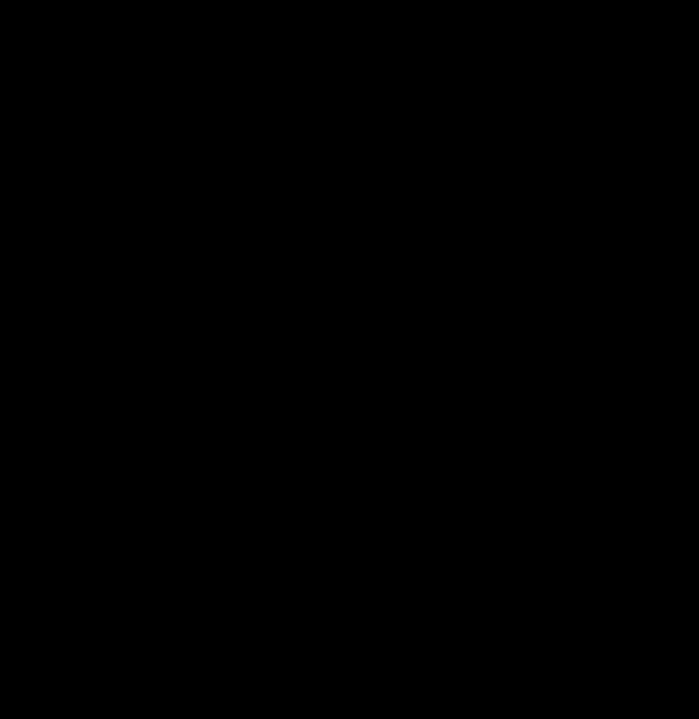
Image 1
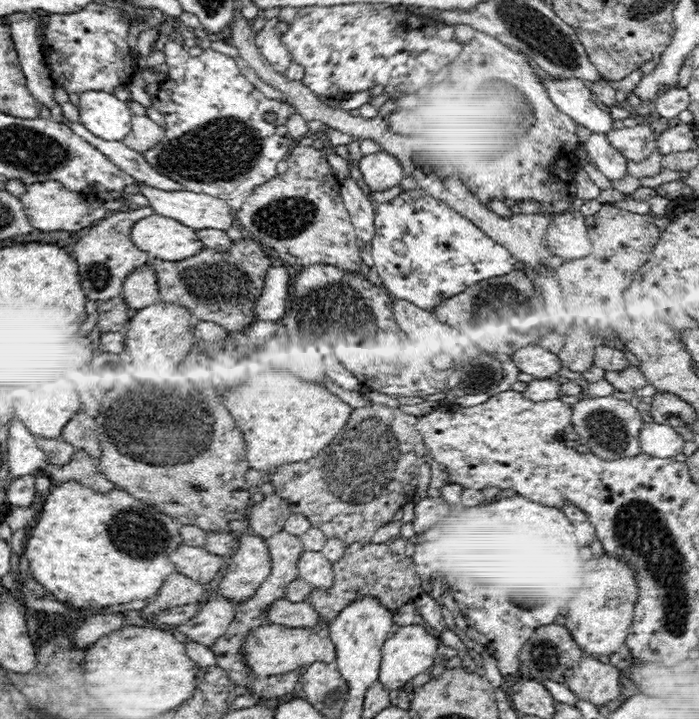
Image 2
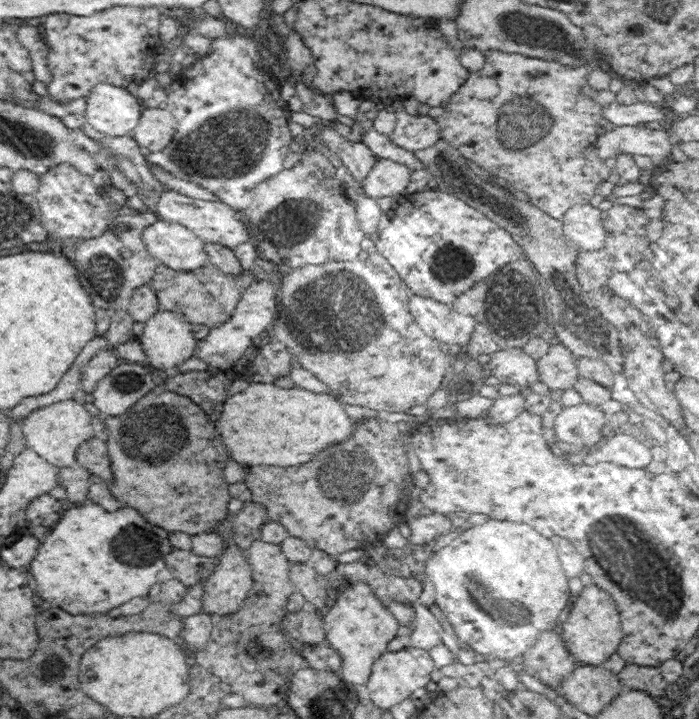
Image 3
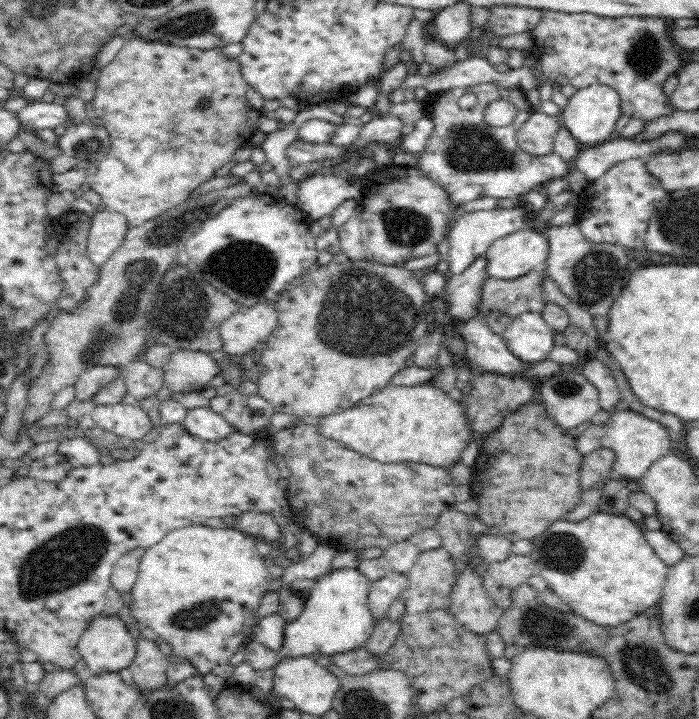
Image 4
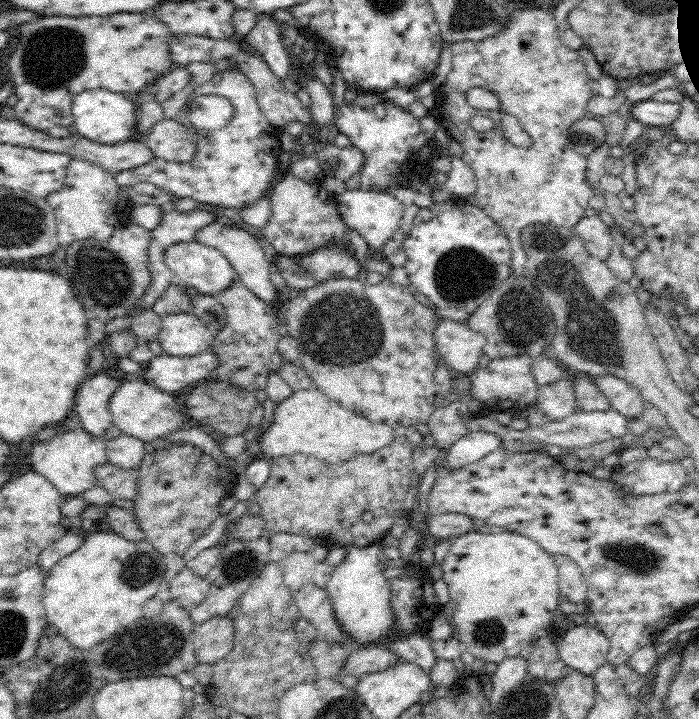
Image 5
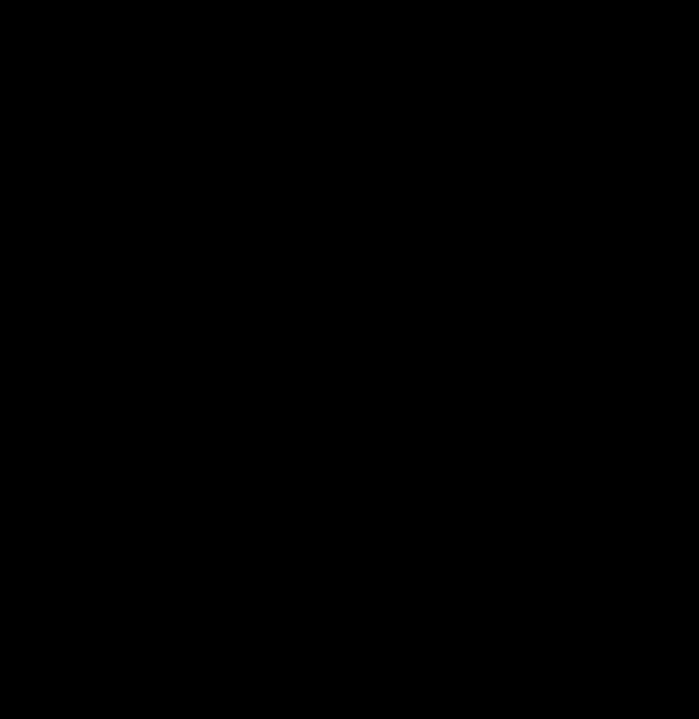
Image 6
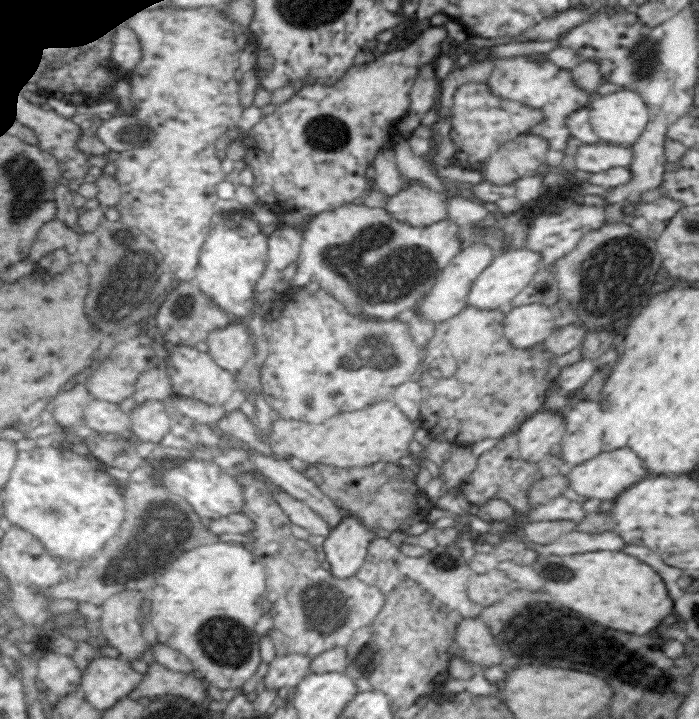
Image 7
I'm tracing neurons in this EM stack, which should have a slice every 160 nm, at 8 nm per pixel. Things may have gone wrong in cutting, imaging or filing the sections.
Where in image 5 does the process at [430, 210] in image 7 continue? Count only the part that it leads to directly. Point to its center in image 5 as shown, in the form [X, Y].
[302, 217]

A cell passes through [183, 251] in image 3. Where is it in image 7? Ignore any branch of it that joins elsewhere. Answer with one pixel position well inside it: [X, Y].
[507, 274]

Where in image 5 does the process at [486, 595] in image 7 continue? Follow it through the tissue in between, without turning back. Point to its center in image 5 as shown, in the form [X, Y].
[189, 592]

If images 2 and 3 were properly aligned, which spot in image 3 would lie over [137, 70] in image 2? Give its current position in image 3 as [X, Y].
[153, 57]

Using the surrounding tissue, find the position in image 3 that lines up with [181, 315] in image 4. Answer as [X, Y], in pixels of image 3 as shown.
[517, 315]

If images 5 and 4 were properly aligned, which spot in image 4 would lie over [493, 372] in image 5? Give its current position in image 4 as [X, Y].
[204, 362]

